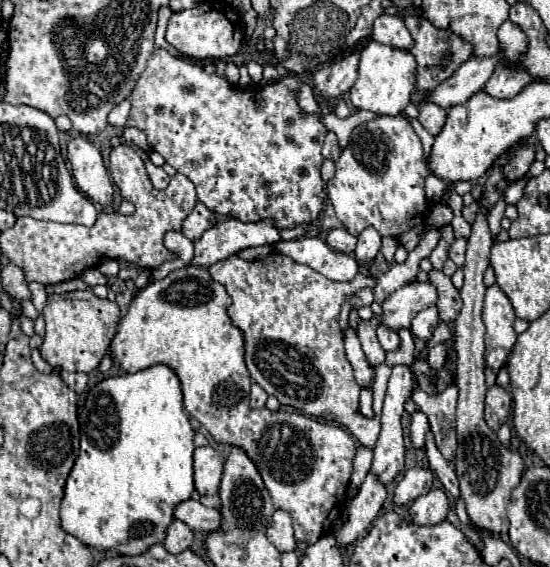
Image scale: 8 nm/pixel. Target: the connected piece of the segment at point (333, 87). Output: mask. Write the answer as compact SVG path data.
M355 52L331 66L321 68L313 76L315 94L319 94L319 98L323 100L333 100L349 92L349 88L357 80L357 62L359 62L359 54Z

